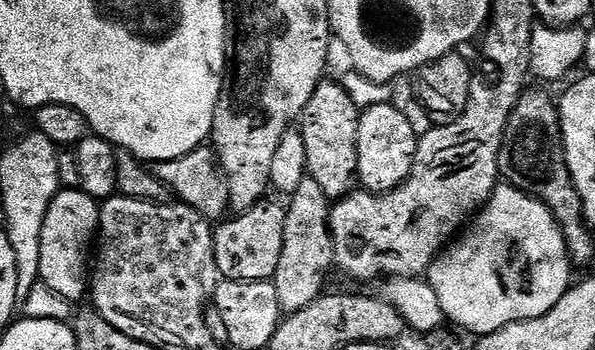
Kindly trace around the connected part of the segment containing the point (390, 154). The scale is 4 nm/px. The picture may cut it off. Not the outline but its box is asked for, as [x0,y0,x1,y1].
[357,103,419,193]

